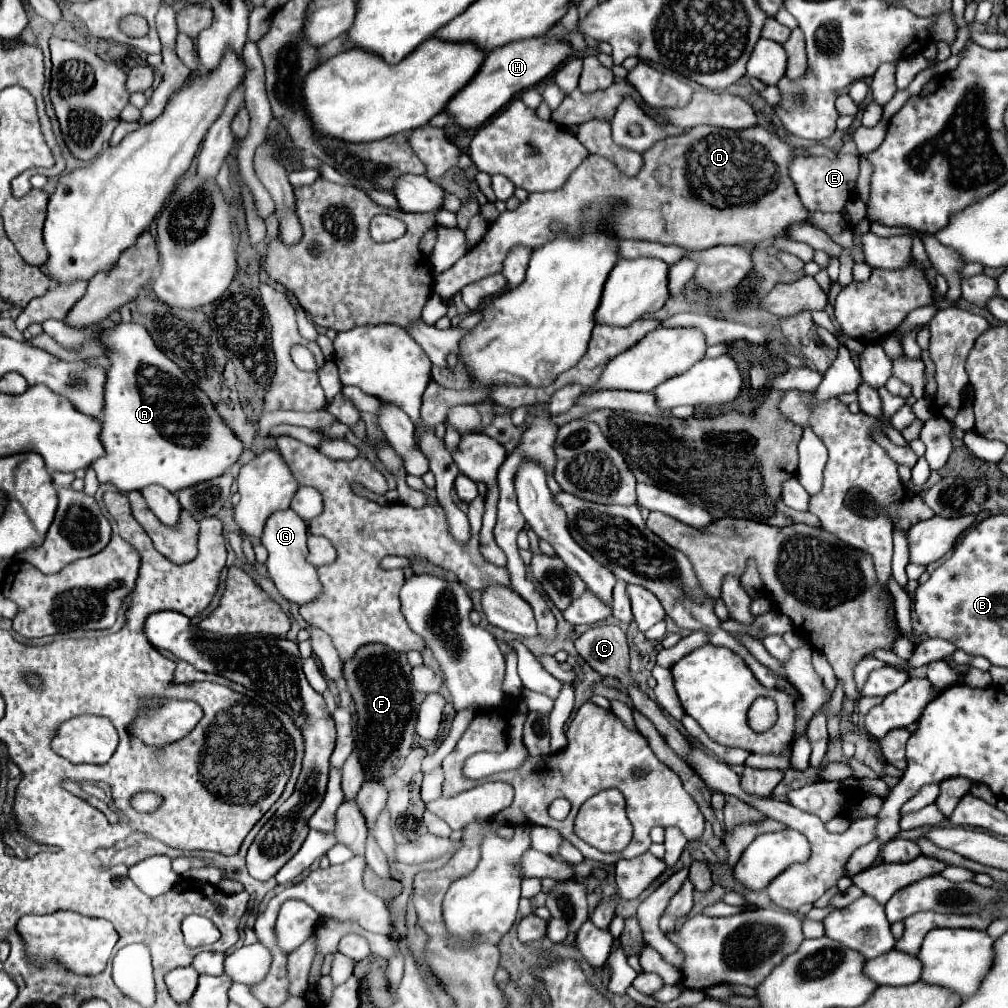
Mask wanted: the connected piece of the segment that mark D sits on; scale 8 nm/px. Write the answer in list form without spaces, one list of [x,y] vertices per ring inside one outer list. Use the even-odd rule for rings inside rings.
[[[694,126],[690,128],[684,136],[674,136],[674,138],[664,138],[664,140],[658,140],[654,146],[650,146],[646,152],[644,152],[644,166],[640,168],[640,172],[634,176],[634,178],[628,178],[628,176],[622,176],[622,172],[618,172],[618,168],[614,168],[614,164],[610,164],[610,160],[606,160],[604,156],[588,156],[580,168],[576,168],[576,172],[566,180],[566,184],[560,188],[560,190],[554,190],[554,192],[540,192],[540,194],[528,194],[526,202],[520,204],[520,208],[512,210],[512,212],[502,212],[486,230],[484,238],[468,252],[464,254],[464,258],[460,258],[456,264],[451,268],[439,274],[435,278],[434,291],[438,293],[444,300],[452,298],[456,292],[460,292],[466,284],[472,284],[484,276],[490,276],[490,274],[496,274],[502,270],[502,260],[506,258],[508,250],[514,246],[514,244],[524,244],[524,246],[530,246],[530,248],[540,248],[542,244],[550,242],[556,238],[554,230],[550,228],[552,222],[560,222],[564,224],[564,228],[572,234],[572,236],[582,236],[582,226],[584,224],[596,224],[598,228],[604,228],[606,232],[614,234],[616,238],[632,238],[632,240],[648,240],[648,242],[660,242],[660,244],[674,244],[674,246],[680,246],[680,248],[686,248],[686,250],[706,250],[706,248],[712,248],[712,246],[718,246],[718,244],[758,244],[758,242],[768,242],[776,236],[782,236],[786,232],[786,228],[794,222],[806,222],[806,216],[808,216],[808,210],[802,206],[796,190],[794,190],[794,182],[790,180],[788,176],[788,164],[792,160],[792,148],[782,142],[778,136],[770,134],[768,130],[764,130],[762,126],[754,126],[754,128],[748,128],[748,130],[724,130],[724,128],[714,128],[714,126]]]

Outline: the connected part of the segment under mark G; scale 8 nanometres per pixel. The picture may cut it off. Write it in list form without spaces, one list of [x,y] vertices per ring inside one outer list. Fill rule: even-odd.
[[[282,510],[282,512],[274,512],[264,526],[264,534],[262,534],[262,544],[268,550],[268,560],[266,560],[266,568],[268,568],[268,576],[274,580],[278,592],[296,604],[306,604],[310,600],[316,600],[322,594],[322,584],[318,580],[318,572],[316,566],[312,566],[306,560],[306,538],[308,538],[308,530],[306,530],[306,522],[294,512],[294,510]]]

